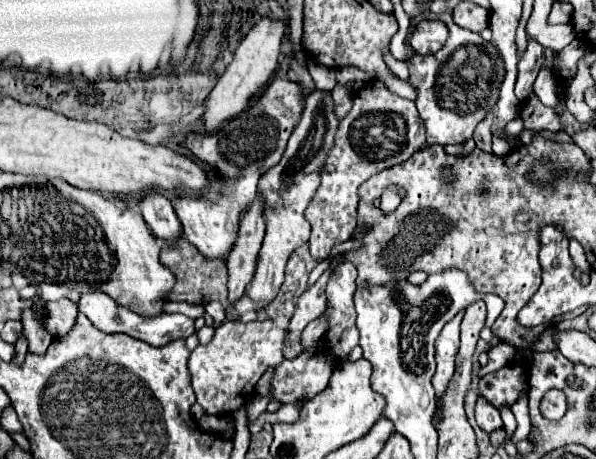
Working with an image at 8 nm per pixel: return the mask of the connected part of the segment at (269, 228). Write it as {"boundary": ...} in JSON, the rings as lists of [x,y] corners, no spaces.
{"boundary":[[[320,89],[312,91],[306,97],[302,119],[292,131],[280,163],[260,177],[258,195],[260,197],[264,195],[266,235],[262,241],[262,249],[258,253],[256,273],[248,289],[248,297],[256,303],[258,309],[262,309],[266,303],[270,303],[276,297],[284,281],[284,267],[288,257],[308,241],[310,225],[304,219],[304,209],[308,207],[308,203],[312,201],[312,197],[320,187],[320,167],[324,167],[324,159],[328,157],[328,151],[334,143],[338,125],[340,121],[336,119],[332,91],[320,91]]]}

